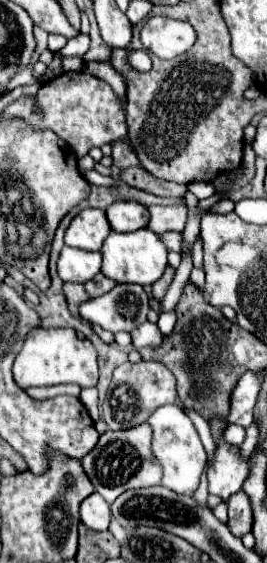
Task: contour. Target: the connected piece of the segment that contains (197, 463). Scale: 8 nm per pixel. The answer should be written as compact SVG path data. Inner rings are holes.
M164 405L164 409L156 409L156 413L152 413L148 423L154 429L154 443L152 443L154 455L164 469L162 485L176 493L192 493L198 487L202 469L206 465L206 451L200 443L194 423L180 405Z

